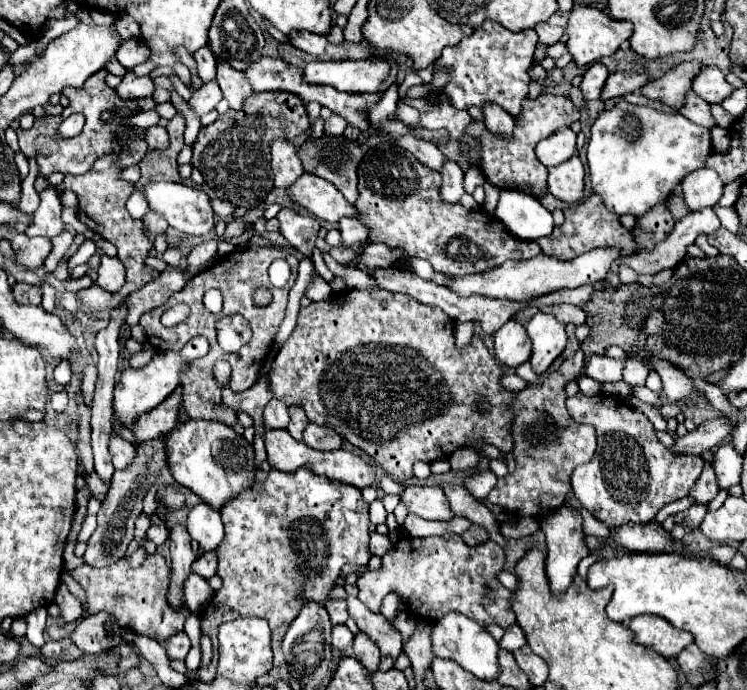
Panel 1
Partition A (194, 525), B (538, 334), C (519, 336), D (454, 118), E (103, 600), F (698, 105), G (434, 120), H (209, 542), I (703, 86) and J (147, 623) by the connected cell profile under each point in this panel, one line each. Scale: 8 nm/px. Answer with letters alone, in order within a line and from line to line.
A H
B
C
D G
E J
F
I

